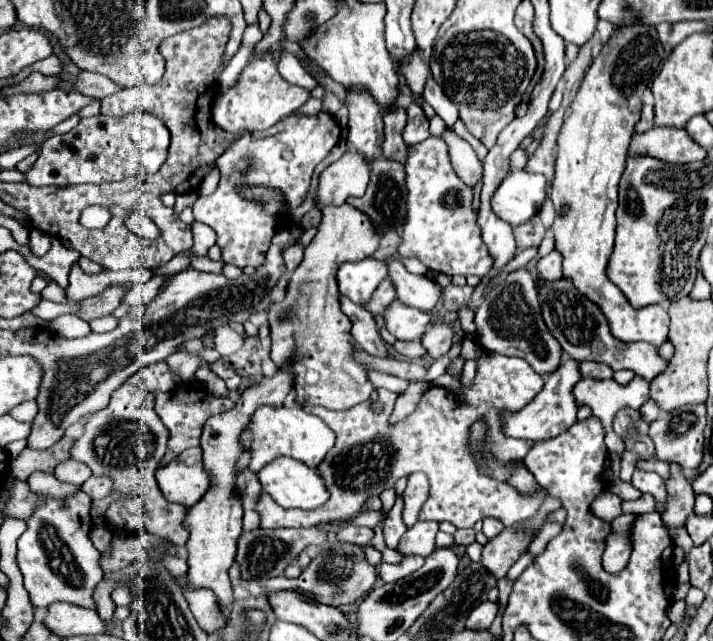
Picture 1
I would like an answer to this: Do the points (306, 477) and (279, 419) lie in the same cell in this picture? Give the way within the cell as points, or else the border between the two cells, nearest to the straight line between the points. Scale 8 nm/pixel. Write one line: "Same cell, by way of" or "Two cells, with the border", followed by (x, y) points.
Two cells, with the border (257, 474), (264, 465), (272, 462), (275, 458), (279, 458), (279, 456), (297, 459), (308, 465), (308, 467), (313, 467), (317, 470)

